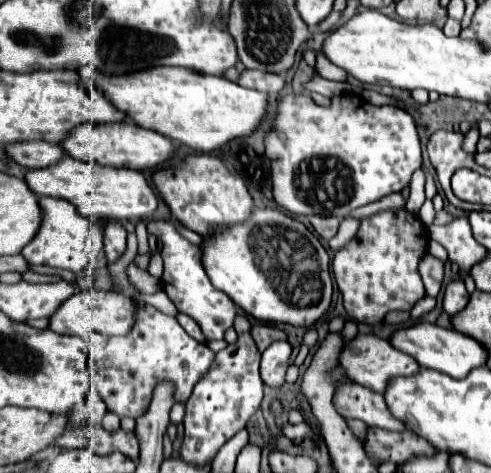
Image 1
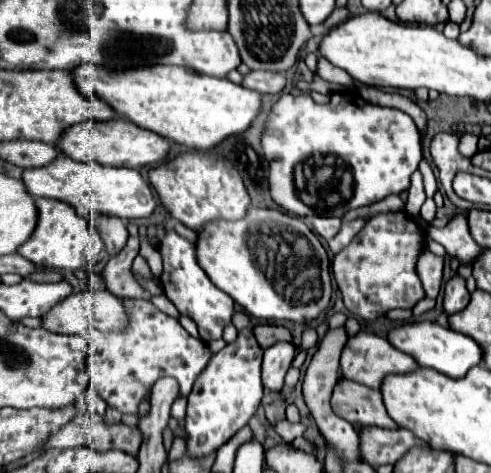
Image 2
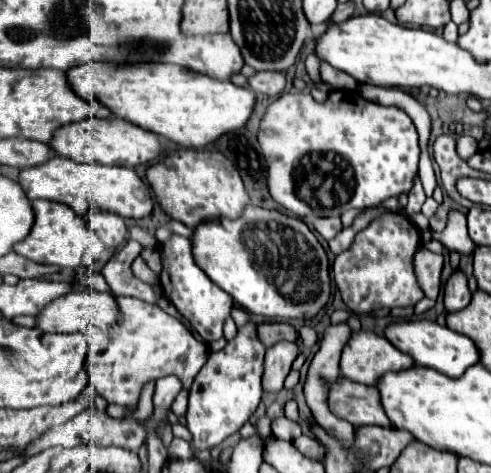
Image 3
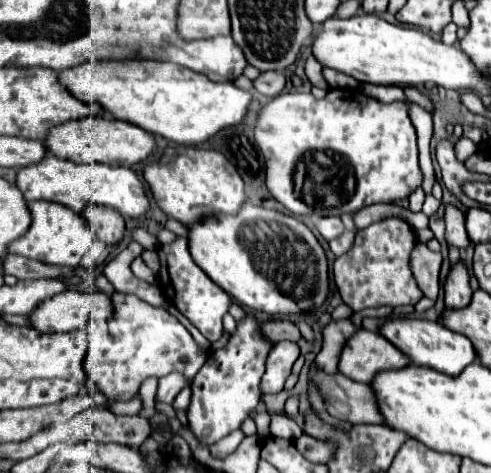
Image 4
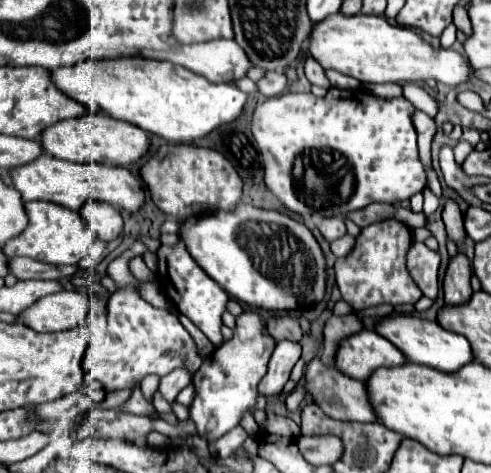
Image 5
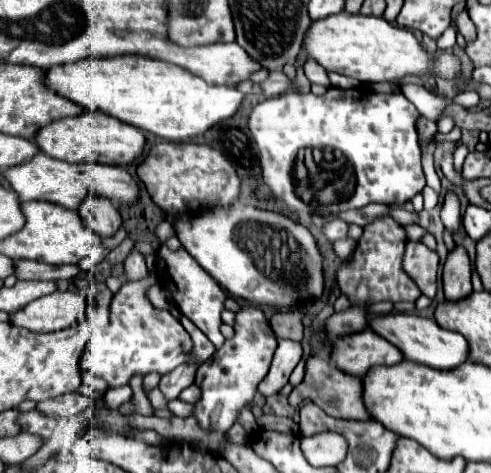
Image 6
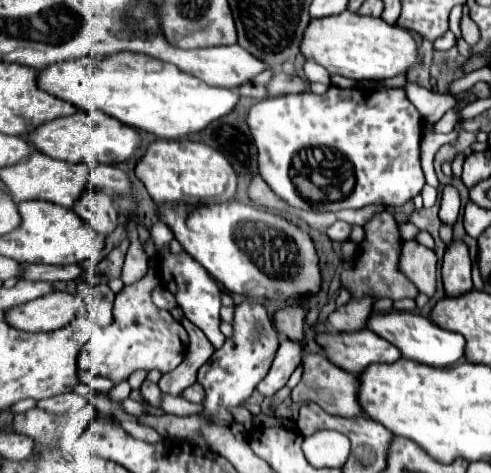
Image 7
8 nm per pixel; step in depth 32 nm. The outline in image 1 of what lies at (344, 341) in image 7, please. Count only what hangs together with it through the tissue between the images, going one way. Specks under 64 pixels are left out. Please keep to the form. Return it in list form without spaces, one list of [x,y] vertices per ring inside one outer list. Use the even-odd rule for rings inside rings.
[[[358,334],[344,348],[344,352],[340,356],[340,366],[346,370],[346,374],[354,382],[358,382],[358,384],[362,384],[362,386],[366,386],[366,388],[370,388],[374,392],[380,392],[380,394],[386,392],[392,378],[412,376],[412,374],[420,372],[420,364],[412,356],[408,356],[404,352],[398,352],[390,342],[386,342],[386,340],[382,340],[382,338],[374,336],[374,334]]]

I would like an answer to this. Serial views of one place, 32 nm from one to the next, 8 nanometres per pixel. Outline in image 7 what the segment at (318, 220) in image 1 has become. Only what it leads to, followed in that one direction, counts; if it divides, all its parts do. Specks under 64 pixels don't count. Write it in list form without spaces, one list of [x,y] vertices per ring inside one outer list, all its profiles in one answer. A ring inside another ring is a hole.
[[[336,220],[332,226],[326,228],[326,236],[328,236],[330,240],[342,242],[342,240],[348,240],[348,234],[350,234],[350,224],[340,222],[340,220]]]

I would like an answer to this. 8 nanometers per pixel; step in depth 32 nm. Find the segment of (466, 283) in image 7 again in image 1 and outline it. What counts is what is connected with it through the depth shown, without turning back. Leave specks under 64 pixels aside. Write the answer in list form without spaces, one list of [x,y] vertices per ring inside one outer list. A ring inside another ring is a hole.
[[[454,280],[446,286],[446,294],[444,294],[444,312],[448,316],[454,316],[458,314],[460,310],[464,310],[464,306],[468,304],[470,296],[464,288],[464,282],[462,280]]]

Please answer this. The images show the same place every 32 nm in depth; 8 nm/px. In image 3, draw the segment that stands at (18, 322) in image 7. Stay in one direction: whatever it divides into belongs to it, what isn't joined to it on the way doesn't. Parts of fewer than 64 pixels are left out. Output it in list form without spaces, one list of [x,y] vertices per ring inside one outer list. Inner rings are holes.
[[[72,292],[48,304],[38,316],[38,328],[42,328],[44,332],[60,332],[60,334],[84,332],[90,324],[98,328],[110,328],[116,326],[118,322],[120,322],[120,308],[110,292]]]

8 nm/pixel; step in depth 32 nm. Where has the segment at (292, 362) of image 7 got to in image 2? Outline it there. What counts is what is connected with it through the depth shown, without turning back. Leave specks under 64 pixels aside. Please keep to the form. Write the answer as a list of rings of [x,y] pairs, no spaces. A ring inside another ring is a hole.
[[[276,342],[264,350],[262,360],[262,382],[270,390],[280,390],[284,386],[286,370],[294,360],[294,346],[290,342]]]

